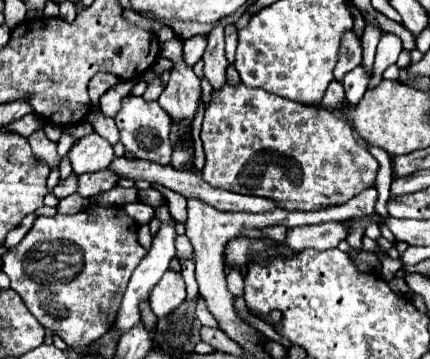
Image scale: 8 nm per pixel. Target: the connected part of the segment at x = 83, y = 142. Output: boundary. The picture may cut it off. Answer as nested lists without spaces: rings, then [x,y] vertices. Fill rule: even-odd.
[[[89,134],[79,138],[71,146],[67,158],[71,160],[75,174],[85,174],[85,172],[105,170],[113,162],[115,154],[113,146],[105,138],[101,138],[99,134]]]

